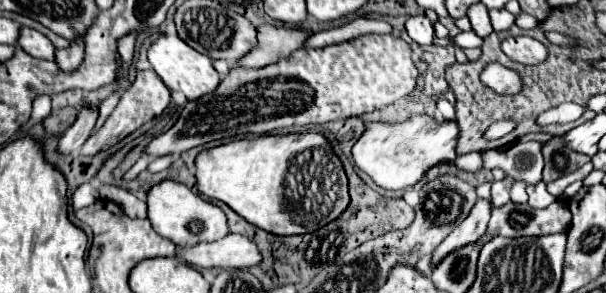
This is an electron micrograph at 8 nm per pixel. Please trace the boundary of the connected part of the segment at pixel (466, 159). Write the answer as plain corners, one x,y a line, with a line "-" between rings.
412,114
402,122
364,122
364,134
352,148
354,162
384,190
404,190
422,182
426,172
438,164
452,164
464,172
480,172
484,168
482,154
456,154
458,124
450,120
438,122
428,114

